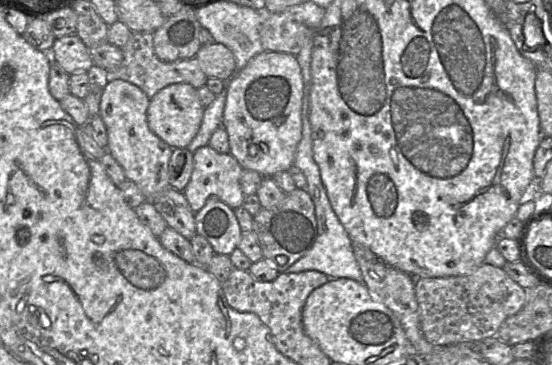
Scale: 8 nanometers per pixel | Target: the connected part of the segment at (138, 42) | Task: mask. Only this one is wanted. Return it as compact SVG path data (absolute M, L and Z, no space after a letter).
M131 32L127 43L121 49L123 60L117 69L107 70L109 80L122 79L128 81L142 89L149 98L173 83L189 83L196 89L206 85L208 77L200 68L195 57L174 62L160 60L154 51L153 32Z

